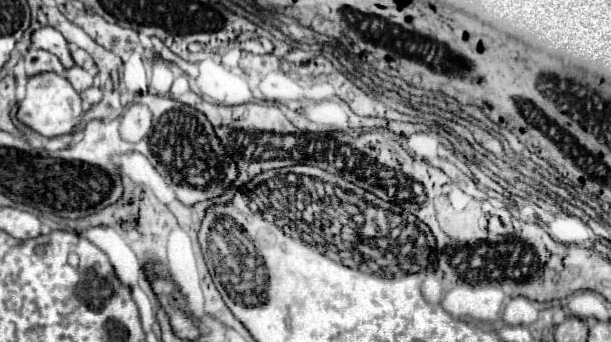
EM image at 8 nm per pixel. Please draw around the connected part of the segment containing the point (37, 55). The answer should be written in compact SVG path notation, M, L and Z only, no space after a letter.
M29 48L27 56L25 56L25 70L27 76L35 76L41 72L55 72L55 74L63 74L65 68L61 66L59 58L47 50L35 50Z

